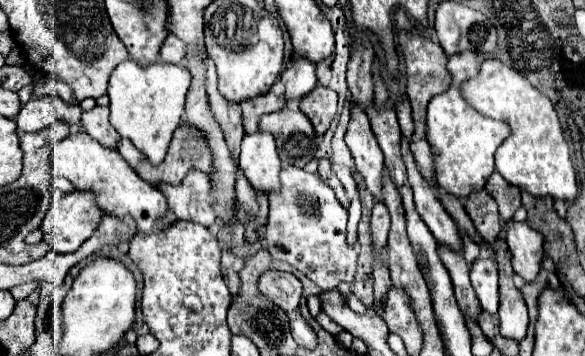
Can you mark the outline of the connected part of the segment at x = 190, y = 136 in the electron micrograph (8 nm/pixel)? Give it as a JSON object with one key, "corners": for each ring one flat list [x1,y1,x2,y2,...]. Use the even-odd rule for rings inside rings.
{"corners":[[182,122,182,124,176,128,174,138,172,138,170,148,168,148,168,154,166,154,164,162,158,164,158,166,154,166,154,164,152,164,140,150,136,150,136,146,134,146,130,140,126,140,126,138,120,140,118,152,120,152,120,156,136,170,136,174,140,174,140,176,142,176,146,182,150,182,150,184,158,184,158,182,180,184,180,180,182,180,190,170,202,170,206,176,212,176,214,158,212,158,210,146,208,146,208,142,206,142,206,136,204,136,196,126,192,126,192,124,188,124,188,122]]}

